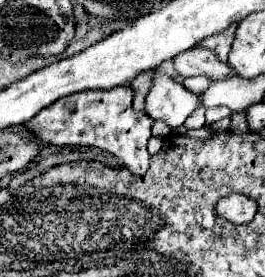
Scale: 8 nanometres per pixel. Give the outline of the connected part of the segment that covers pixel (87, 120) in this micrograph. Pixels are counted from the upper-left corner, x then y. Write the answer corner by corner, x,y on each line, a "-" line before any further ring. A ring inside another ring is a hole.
119,86
111,90
91,90
67,96
47,106
39,116
23,126
41,142
55,146
95,146
99,150
111,152
117,160
123,162
133,174
143,176
149,168
147,144
151,138
153,120
150,117
137,116
131,106
133,90
129,86

